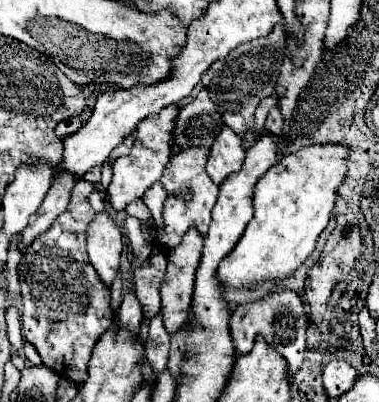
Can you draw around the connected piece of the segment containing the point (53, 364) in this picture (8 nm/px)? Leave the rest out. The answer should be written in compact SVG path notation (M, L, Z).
M78 179L72 189L70 203L62 215L58 215L54 227L30 243L24 251L24 259L18 265L22 301L16 307L22 333L42 357L42 363L60 377L82 385L88 379L86 365L92 355L94 343L114 325L116 313L110 307L110 287L98 279L94 267L86 255L86 227L94 219L94 209L88 203L88 195L94 185Z

